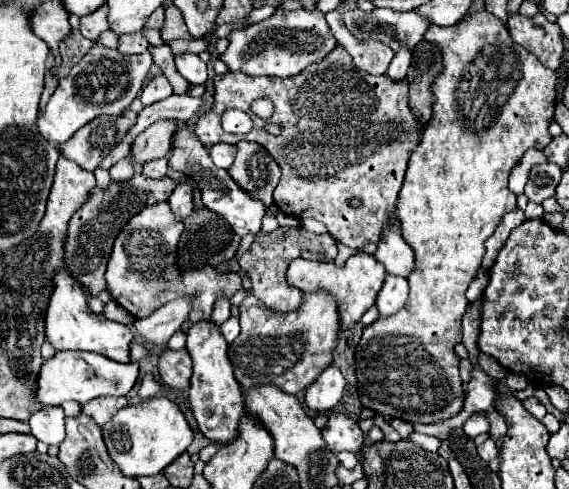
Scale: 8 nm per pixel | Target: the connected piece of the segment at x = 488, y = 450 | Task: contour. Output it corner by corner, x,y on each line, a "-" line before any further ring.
487,439
483,445
479,445
479,447
477,447
477,453
479,453
479,457
481,457
483,461
487,461
487,463
489,463
489,461
493,461
493,459
497,457
497,453
499,453
499,451
497,451
497,447
495,447
495,441

